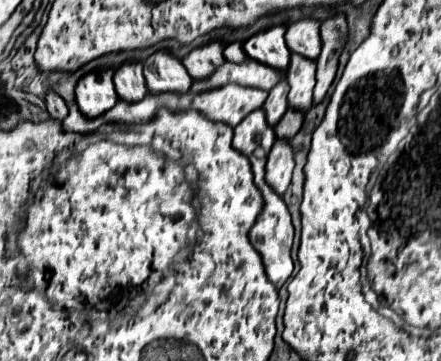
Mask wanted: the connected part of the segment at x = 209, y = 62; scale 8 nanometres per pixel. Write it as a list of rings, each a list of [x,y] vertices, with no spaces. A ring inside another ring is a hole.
[[[211,42],[203,48],[197,48],[193,50],[185,60],[183,60],[183,66],[187,68],[189,76],[193,80],[203,80],[203,78],[209,78],[215,68],[219,68],[225,58],[223,58],[223,42]]]

